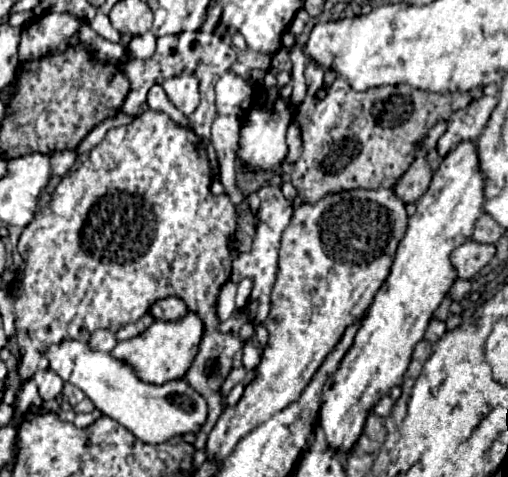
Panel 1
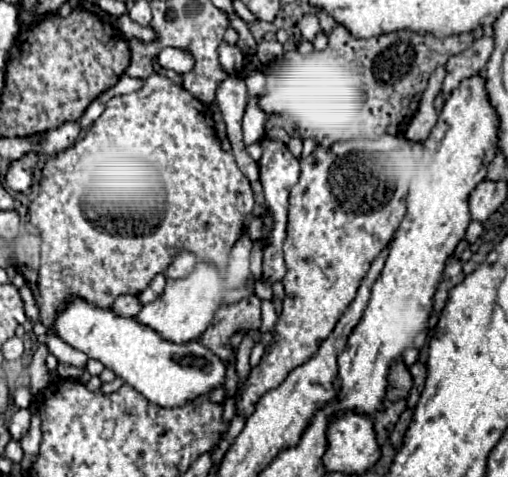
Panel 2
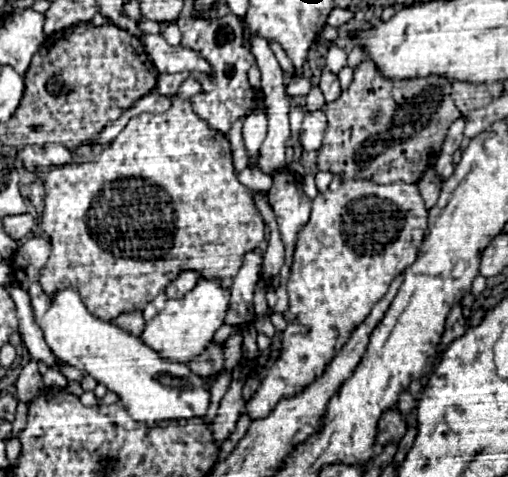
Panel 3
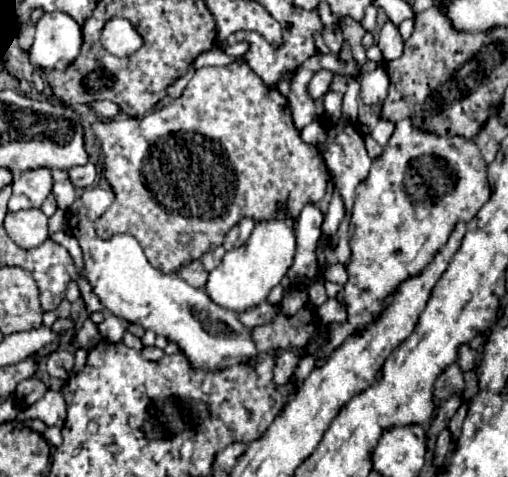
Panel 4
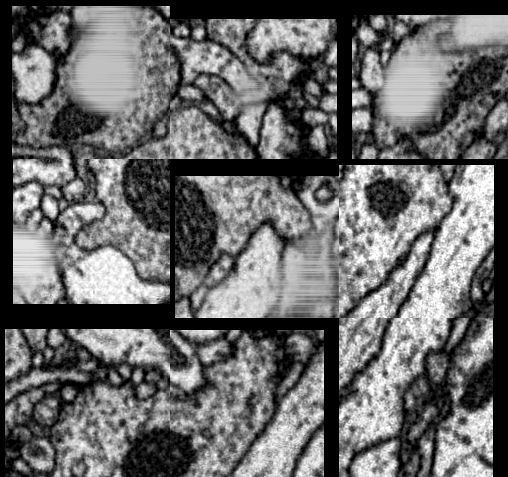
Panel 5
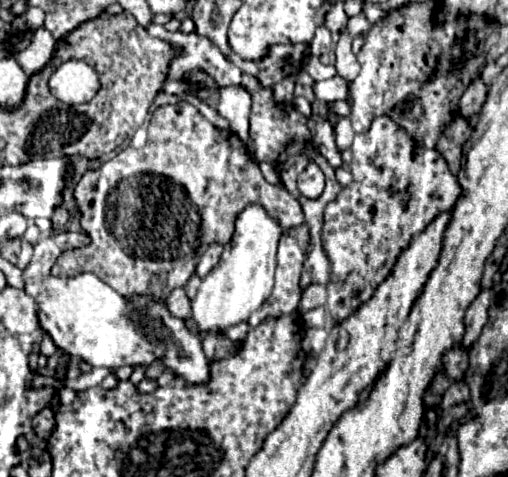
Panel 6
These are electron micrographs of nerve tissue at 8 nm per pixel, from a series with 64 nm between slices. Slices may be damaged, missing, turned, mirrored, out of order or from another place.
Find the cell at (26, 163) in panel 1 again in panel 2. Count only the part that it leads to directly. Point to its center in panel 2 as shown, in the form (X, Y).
(19, 178)

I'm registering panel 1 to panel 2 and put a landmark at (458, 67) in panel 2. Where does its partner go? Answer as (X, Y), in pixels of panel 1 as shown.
(459, 122)

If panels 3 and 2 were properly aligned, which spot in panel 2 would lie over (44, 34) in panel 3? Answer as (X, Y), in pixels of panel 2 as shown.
(16, 25)

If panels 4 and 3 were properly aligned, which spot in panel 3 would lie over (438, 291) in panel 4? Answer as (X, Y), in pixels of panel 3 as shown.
(380, 334)

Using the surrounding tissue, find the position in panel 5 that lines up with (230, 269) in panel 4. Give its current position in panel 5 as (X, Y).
(212, 311)

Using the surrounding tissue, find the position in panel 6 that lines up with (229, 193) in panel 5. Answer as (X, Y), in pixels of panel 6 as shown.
(214, 186)

